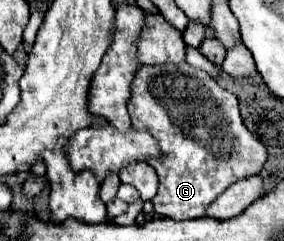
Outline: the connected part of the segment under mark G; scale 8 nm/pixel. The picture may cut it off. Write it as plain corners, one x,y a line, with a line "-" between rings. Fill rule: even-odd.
188,62
140,66
140,72
136,72
136,80
132,82
128,112
134,128
144,128
156,136
164,152
164,160
148,160
160,180
158,192
152,198
154,212
160,216
172,220
200,218
208,204
212,204
228,186
258,174
266,162
266,148
242,124
238,98
218,86
204,70
198,70
-
208,124
220,124
220,138
214,126
-
210,144
212,148
216,146
220,154
214,154

